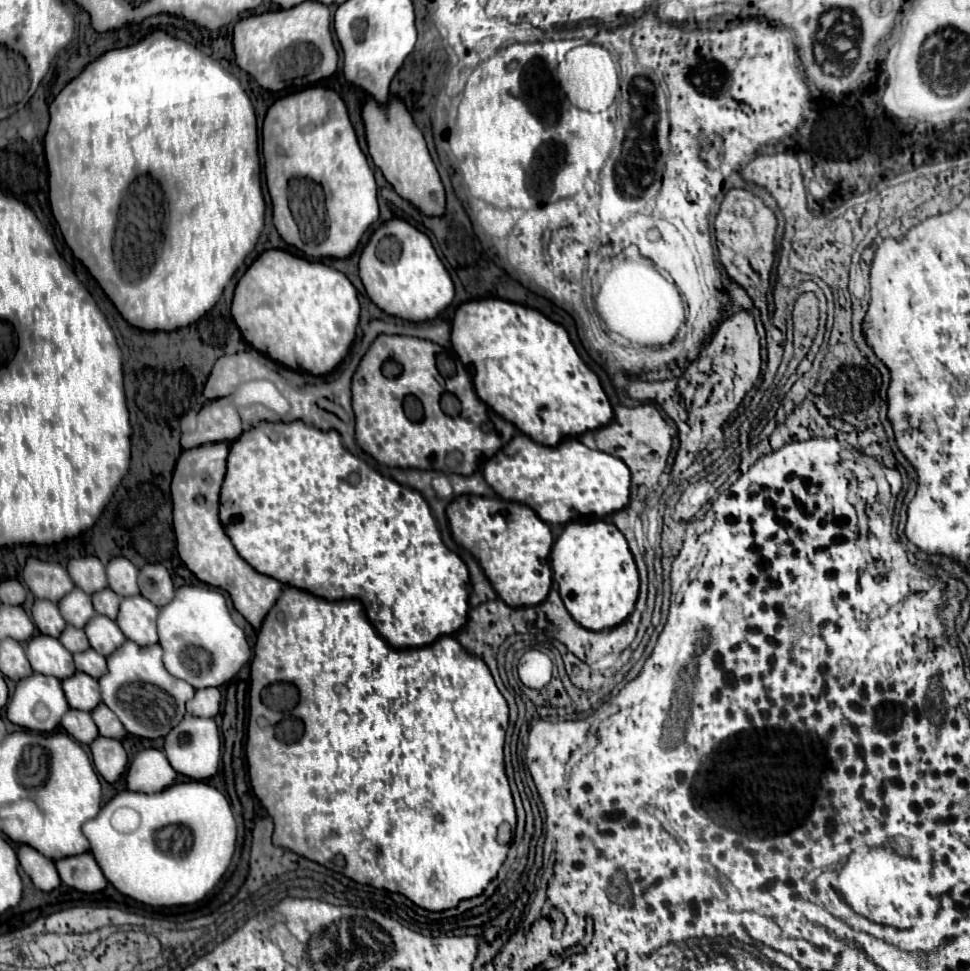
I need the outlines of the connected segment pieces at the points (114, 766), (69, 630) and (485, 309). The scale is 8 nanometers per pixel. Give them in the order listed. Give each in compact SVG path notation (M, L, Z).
M99 735L91 743L91 755L93 755L93 763L95 763L97 771L105 777L105 781L113 783L125 773L127 753L125 753L121 741Z
M67 625L67 627L65 627L65 631L61 633L59 641L61 641L63 647L65 647L67 651L71 651L71 653L89 649L89 641L85 639L83 629L77 629L77 627L73 627L73 625Z
M503 299L461 303L451 322L450 343L457 358L475 367L473 385L479 399L537 443L555 447L565 437L577 437L613 419L613 409L597 375L577 355L565 327L531 307Z

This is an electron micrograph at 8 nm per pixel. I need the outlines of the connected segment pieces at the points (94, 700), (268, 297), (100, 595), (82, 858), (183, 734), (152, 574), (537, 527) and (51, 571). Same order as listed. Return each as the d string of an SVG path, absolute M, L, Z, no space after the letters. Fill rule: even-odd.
M75 671L71 677L61 681L63 693L67 703L73 709L81 709L81 711L93 711L93 707L97 707L97 703L101 703L101 693L99 693L99 683L97 679Z
M267 249L237 281L231 315L257 351L291 369L325 375L343 361L355 339L359 301L355 287L341 271L281 249Z
M105 587L105 589L97 591L97 593L93 593L91 597L93 597L93 607L95 607L97 613L101 613L101 615L109 615L111 619L117 617L121 597L119 597L115 591L111 591L109 587Z
M81 853L73 857L65 857L55 861L57 873L61 881L77 891L83 893L97 893L105 889L107 879L103 871L97 867L97 861L93 859L91 853Z
M185 715L183 721L175 725L165 737L165 753L171 767L181 775L187 775L191 779L207 779L215 775L221 763L221 737L215 721L205 717Z
M147 563L139 569L139 591L143 597L147 597L153 605L163 607L173 599L173 581L169 571L161 563Z
M459 495L447 505L447 519L453 539L473 553L497 595L509 607L537 605L547 597L551 569L543 567L541 561L549 559L553 533L531 507L497 497Z
M29 557L25 563L23 581L37 599L49 599L53 603L75 587L69 573L59 563L41 561L35 557Z

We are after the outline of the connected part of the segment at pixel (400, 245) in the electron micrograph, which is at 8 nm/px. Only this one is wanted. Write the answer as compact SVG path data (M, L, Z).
M399 217L385 221L369 237L359 259L359 277L369 299L379 309L407 321L433 319L455 297L453 281L435 253L431 239Z

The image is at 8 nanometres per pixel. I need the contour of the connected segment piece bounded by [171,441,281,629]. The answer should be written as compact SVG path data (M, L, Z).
M209 443L195 449L181 451L171 479L171 499L173 499L173 529L181 547L181 561L189 567L189 571L203 583L225 589L235 609L255 627L259 629L261 619L273 607L277 597L281 595L281 583L273 577L257 573L249 563L245 563L225 529L219 521L219 493L225 477L225 463L229 455L229 443Z

